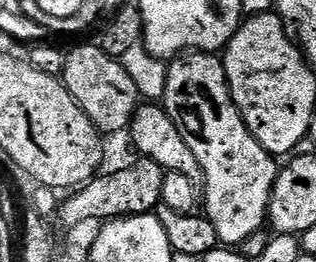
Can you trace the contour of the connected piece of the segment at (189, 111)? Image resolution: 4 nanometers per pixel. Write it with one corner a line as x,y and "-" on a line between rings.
205,51
184,53
167,69
161,106
204,171
201,207
223,245
243,245
268,222
267,206
277,174
276,160
251,136
231,96
223,60

